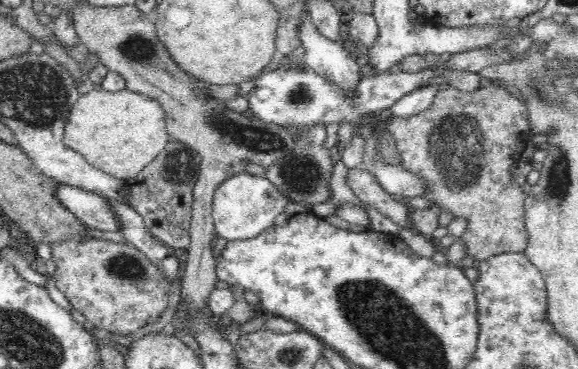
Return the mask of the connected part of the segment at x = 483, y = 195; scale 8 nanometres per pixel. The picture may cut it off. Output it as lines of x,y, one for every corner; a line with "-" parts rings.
489,85
475,93
467,93
452,86
443,86
431,107
415,115
389,117
387,128
396,140
403,168
429,182
424,197
436,202
439,211
451,211
468,223
460,237
467,244
467,253
476,262
506,253
521,253
527,247
528,229
525,223
526,194
516,186
510,168
517,164
516,145
531,135
528,126
528,107
505,86

